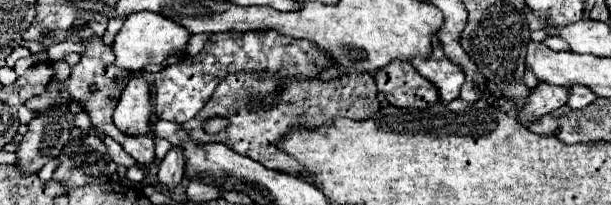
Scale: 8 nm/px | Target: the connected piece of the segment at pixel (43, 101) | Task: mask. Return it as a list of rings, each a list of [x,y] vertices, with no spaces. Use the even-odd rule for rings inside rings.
[[[52,62],[50,66],[54,68],[54,76],[48,82],[46,90],[42,92],[42,96],[34,96],[34,98],[26,100],[26,108],[34,110],[36,116],[28,122],[28,132],[24,134],[22,144],[20,144],[18,152],[16,152],[18,168],[24,174],[34,174],[50,158],[56,158],[62,152],[62,148],[68,142],[68,138],[70,138],[70,120],[68,120],[70,118],[70,110],[68,110],[70,102],[66,100],[66,96],[60,96],[60,88],[58,88],[58,84],[64,84],[66,78],[70,76],[70,66],[66,62]]]

